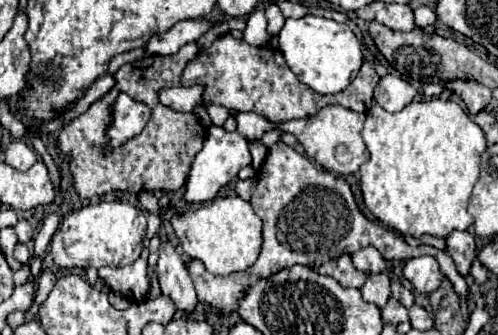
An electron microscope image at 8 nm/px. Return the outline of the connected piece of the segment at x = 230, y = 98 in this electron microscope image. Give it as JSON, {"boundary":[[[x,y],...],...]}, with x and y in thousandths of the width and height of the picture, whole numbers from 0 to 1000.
{"boundary":[[[462,101],[434,113],[422,143],[406,149],[386,185],[378,185],[365,221],[365,257],[410,257],[410,304],[450,316],[458,328],[506,328],[546,364],[574,364],[594,352],[614,352],[635,340],[643,322],[663,310],[683,310],[711,334],[739,334],[747,322],[747,275],[759,251],[759,221],[739,185],[727,191],[715,239],[699,269],[687,269],[667,287],[639,287],[627,263],[610,257],[594,221],[578,203],[566,161],[546,143],[514,143],[490,119],[474,119]]]}

